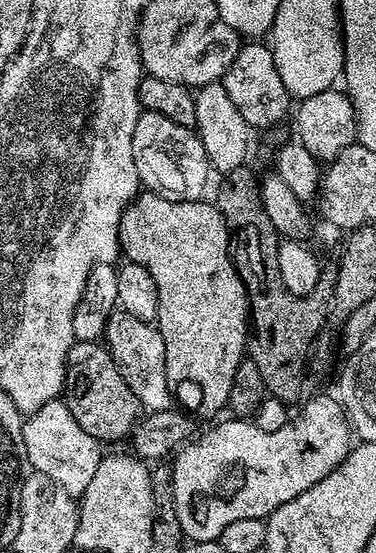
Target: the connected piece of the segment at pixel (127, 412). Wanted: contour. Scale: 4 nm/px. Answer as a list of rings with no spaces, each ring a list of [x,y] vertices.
[[[74,340],[70,347],[65,360],[63,403],[75,415],[75,423],[102,443],[121,441],[124,437],[126,440],[143,413],[139,399],[135,399],[123,375],[119,375],[119,367],[115,367],[109,350],[95,341]]]

